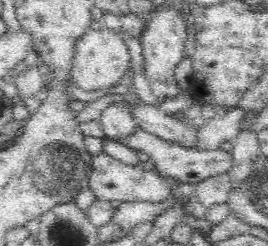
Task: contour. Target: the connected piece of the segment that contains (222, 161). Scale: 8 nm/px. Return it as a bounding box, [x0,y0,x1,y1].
[102,125,231,184]

